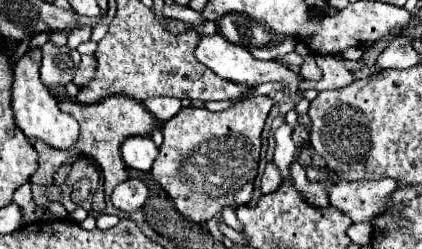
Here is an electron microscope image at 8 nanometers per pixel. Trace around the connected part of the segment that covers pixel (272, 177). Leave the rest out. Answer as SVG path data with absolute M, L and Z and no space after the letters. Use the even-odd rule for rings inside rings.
M269 162L267 168L265 168L265 174L263 174L263 180L261 180L261 192L269 194L269 192L275 192L279 186L281 186L279 170L273 162Z

